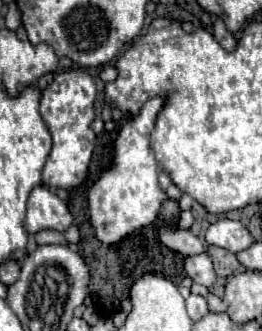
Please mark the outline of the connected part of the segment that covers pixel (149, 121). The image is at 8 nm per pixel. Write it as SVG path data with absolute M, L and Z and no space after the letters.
M150 98L140 114L120 128L118 140L114 144L114 166L106 170L88 192L90 222L98 240L104 244L116 244L126 234L152 224L162 202L166 200L166 192L158 186L158 166L154 160L154 150L150 148L150 134L162 104L162 98Z

